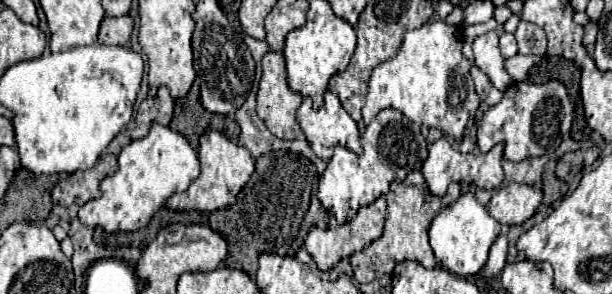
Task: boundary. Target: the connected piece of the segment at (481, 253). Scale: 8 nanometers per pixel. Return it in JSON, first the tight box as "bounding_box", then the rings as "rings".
{"bounding_box":[429,192,501,278],"rings":[[[467,192],[467,194],[461,194],[461,198],[453,206],[441,210],[433,218],[431,228],[429,228],[429,242],[431,242],[431,248],[441,268],[457,276],[469,278],[469,276],[475,276],[485,266],[489,248],[495,242],[495,238],[499,236],[499,228],[501,228],[499,222],[491,218],[487,208],[481,206],[475,200],[475,196]]]}

